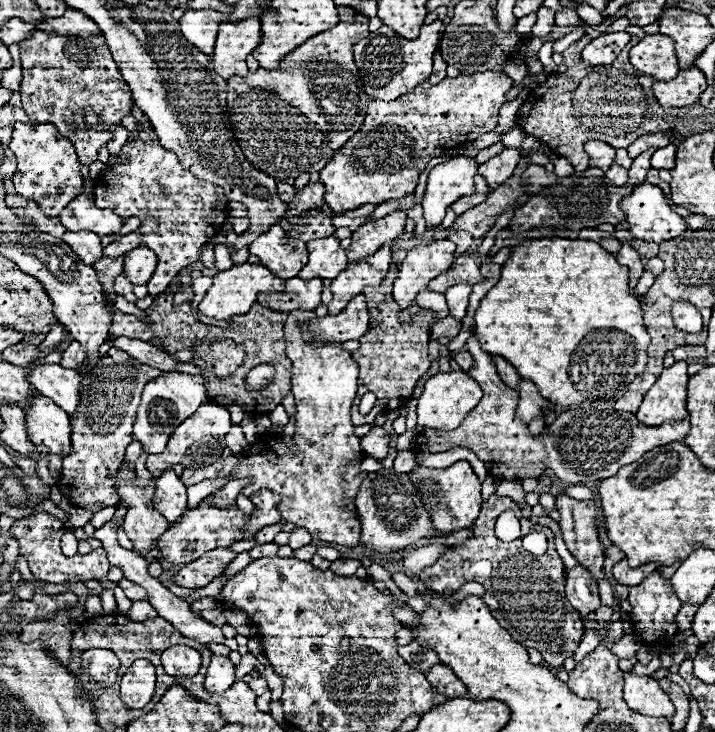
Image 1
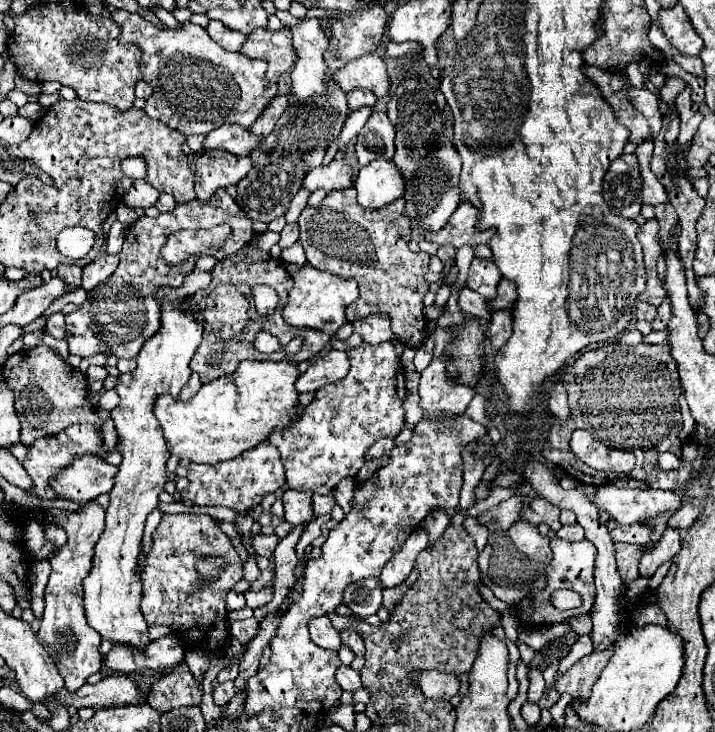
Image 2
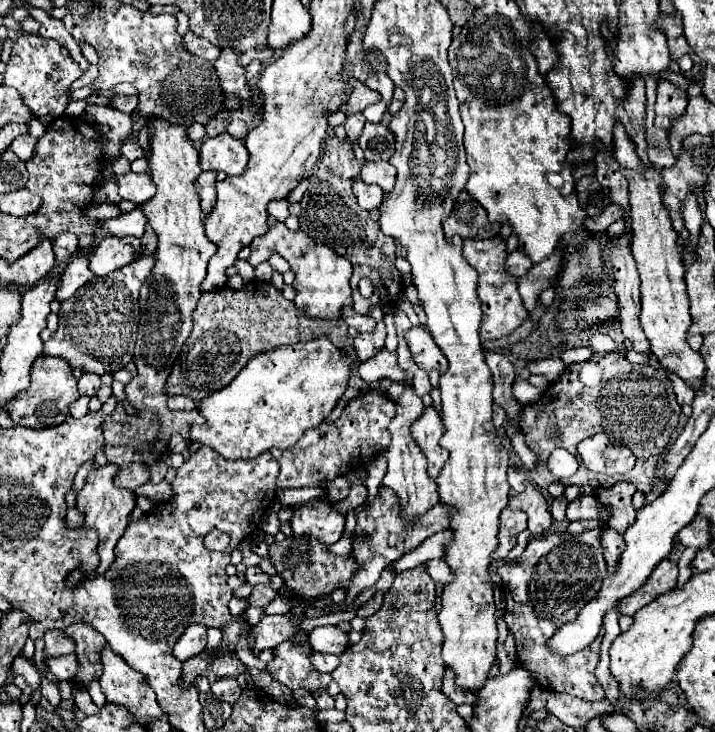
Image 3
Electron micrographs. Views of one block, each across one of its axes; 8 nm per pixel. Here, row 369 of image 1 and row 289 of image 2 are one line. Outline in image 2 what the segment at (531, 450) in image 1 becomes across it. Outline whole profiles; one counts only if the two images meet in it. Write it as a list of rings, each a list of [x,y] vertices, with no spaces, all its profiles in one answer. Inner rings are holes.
[[[474,258],[470,264],[470,274],[468,274],[468,288],[482,294],[486,300],[496,296],[496,286],[502,280],[498,268],[490,260],[480,260]]]

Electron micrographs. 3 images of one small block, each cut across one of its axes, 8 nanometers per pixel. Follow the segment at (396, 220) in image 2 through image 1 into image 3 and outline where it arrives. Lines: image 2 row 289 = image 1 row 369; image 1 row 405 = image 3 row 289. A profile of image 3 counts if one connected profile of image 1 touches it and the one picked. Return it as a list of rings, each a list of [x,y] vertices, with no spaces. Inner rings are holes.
[[[332,136],[322,150],[322,156],[310,176],[310,188],[306,190],[300,206],[302,214],[298,218],[300,230],[306,232],[316,240],[316,244],[328,244],[332,246],[340,256],[348,258],[354,266],[352,274],[352,292],[354,292],[354,310],[358,314],[370,316],[372,306],[380,306],[384,312],[394,310],[396,296],[402,288],[402,274],[394,266],[396,258],[396,240],[390,236],[384,236],[380,232],[380,208],[374,210],[362,210],[358,206],[356,196],[352,194],[350,180],[354,180],[360,174],[360,162],[354,158],[350,142],[340,142],[336,136]],[[370,278],[374,282],[374,294],[372,298],[360,296],[358,280]]]

